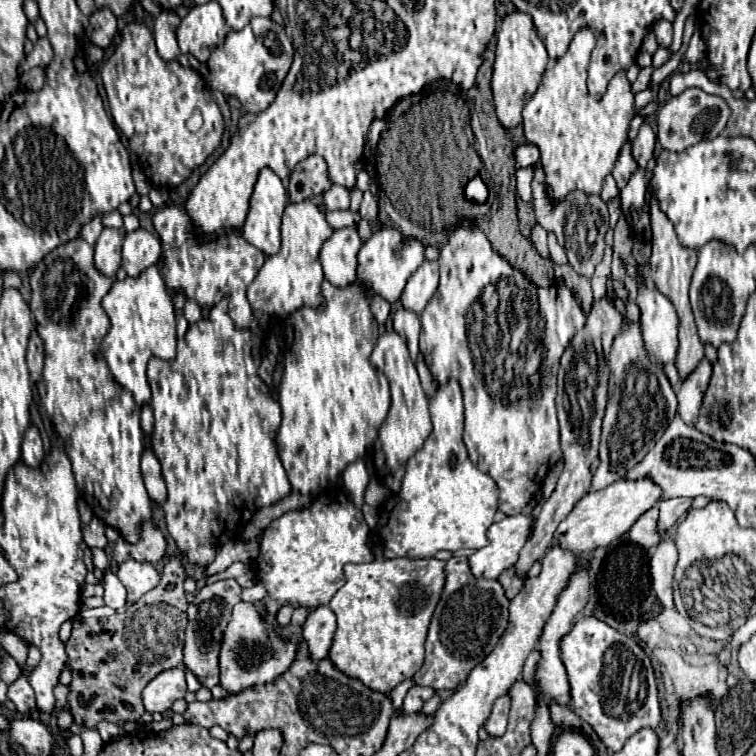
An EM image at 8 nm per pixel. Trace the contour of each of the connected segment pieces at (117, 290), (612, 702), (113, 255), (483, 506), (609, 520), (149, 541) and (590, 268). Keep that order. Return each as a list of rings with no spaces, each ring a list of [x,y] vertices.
[[[153,265],[153,267],[147,267],[139,277],[127,277],[123,281],[113,281],[113,285],[111,285],[109,293],[103,297],[101,305],[103,305],[109,321],[111,321],[111,327],[109,327],[107,335],[101,339],[101,353],[97,357],[103,357],[103,361],[107,363],[109,371],[111,371],[113,381],[119,383],[123,389],[127,389],[139,405],[149,403],[151,391],[149,391],[145,367],[147,367],[147,363],[153,355],[161,357],[161,359],[173,359],[175,341],[177,341],[175,309],[173,309],[173,301],[167,293],[167,287],[165,287],[165,283],[159,275],[159,269]]]
[[[581,617],[575,621],[571,631],[561,637],[559,649],[561,649],[561,661],[569,673],[571,709],[575,709],[575,713],[593,727],[593,731],[599,735],[599,739],[605,743],[607,749],[619,751],[625,745],[625,741],[633,733],[637,733],[641,727],[655,729],[659,725],[661,707],[659,707],[659,699],[657,699],[653,667],[651,667],[649,657],[635,643],[633,637],[619,633],[617,629],[599,621],[597,617]]]
[[[103,229],[95,243],[93,263],[97,271],[101,271],[105,277],[115,277],[117,269],[121,267],[121,239],[123,239],[121,231]]]
[[[449,379],[447,385],[439,387],[435,397],[429,401],[433,431],[425,439],[425,445],[407,461],[405,477],[401,481],[401,489],[393,495],[391,505],[379,507],[379,521],[375,525],[375,537],[381,541],[383,557],[409,557],[409,559],[429,559],[437,551],[457,551],[457,549],[481,549],[487,539],[487,529],[493,523],[493,515],[497,511],[499,489],[491,475],[479,471],[465,449],[463,443],[463,395],[457,379]]]
[[[619,479],[611,483],[605,489],[599,491],[589,491],[583,499],[577,501],[573,511],[559,523],[553,539],[555,545],[571,551],[571,553],[585,553],[593,551],[597,547],[607,547],[611,541],[619,539],[625,535],[631,525],[653,505],[659,503],[661,489],[651,481],[651,479],[637,479],[637,481],[627,481]]]
[[[143,521],[139,541],[135,545],[127,543],[123,535],[117,539],[113,561],[115,565],[121,565],[127,559],[159,563],[165,557],[165,553],[167,553],[167,541],[165,541],[163,531],[153,521]]]
[[[541,163],[533,165],[531,187],[533,187],[533,207],[535,207],[537,223],[545,231],[553,231],[557,235],[557,239],[563,241],[563,247],[567,251],[567,259],[573,265],[573,269],[579,275],[591,277],[595,267],[601,263],[603,251],[605,251],[605,233],[609,229],[609,211],[607,211],[605,201],[599,195],[585,195],[585,193],[573,191],[571,195],[567,195],[565,201],[553,203],[547,197],[545,173],[541,169]]]

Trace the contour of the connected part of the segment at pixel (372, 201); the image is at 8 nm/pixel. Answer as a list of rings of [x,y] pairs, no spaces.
[[[365,191],[363,193],[363,201],[361,201],[359,215],[363,219],[367,219],[369,223],[373,223],[377,219],[377,199],[375,199],[375,195],[371,191]]]

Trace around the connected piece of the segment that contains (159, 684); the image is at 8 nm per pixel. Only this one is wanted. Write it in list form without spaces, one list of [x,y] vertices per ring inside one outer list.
[[[175,667],[175,669],[163,671],[143,689],[145,711],[163,713],[177,699],[183,699],[185,693],[187,693],[187,685],[185,685],[183,667]]]

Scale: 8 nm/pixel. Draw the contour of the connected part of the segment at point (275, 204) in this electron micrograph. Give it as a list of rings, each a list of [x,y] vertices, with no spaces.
[[[263,167],[259,171],[259,177],[257,177],[257,183],[255,183],[255,189],[253,189],[253,195],[249,201],[249,213],[247,213],[245,225],[241,227],[241,237],[247,243],[251,243],[253,247],[261,249],[263,255],[267,255],[267,257],[279,253],[279,247],[281,247],[281,215],[283,215],[283,209],[287,203],[289,203],[289,197],[287,197],[287,189],[283,187],[281,179],[269,167]]]

